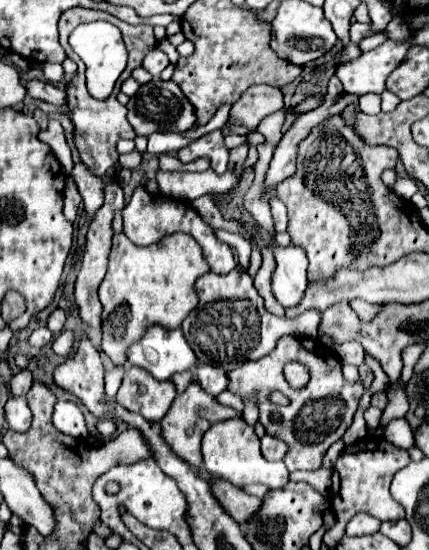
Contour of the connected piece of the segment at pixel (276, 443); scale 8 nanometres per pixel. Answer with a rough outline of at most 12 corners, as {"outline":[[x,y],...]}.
{"outline":[[264,435],[262,455],[268,461],[280,461],[288,451],[282,439]]}

